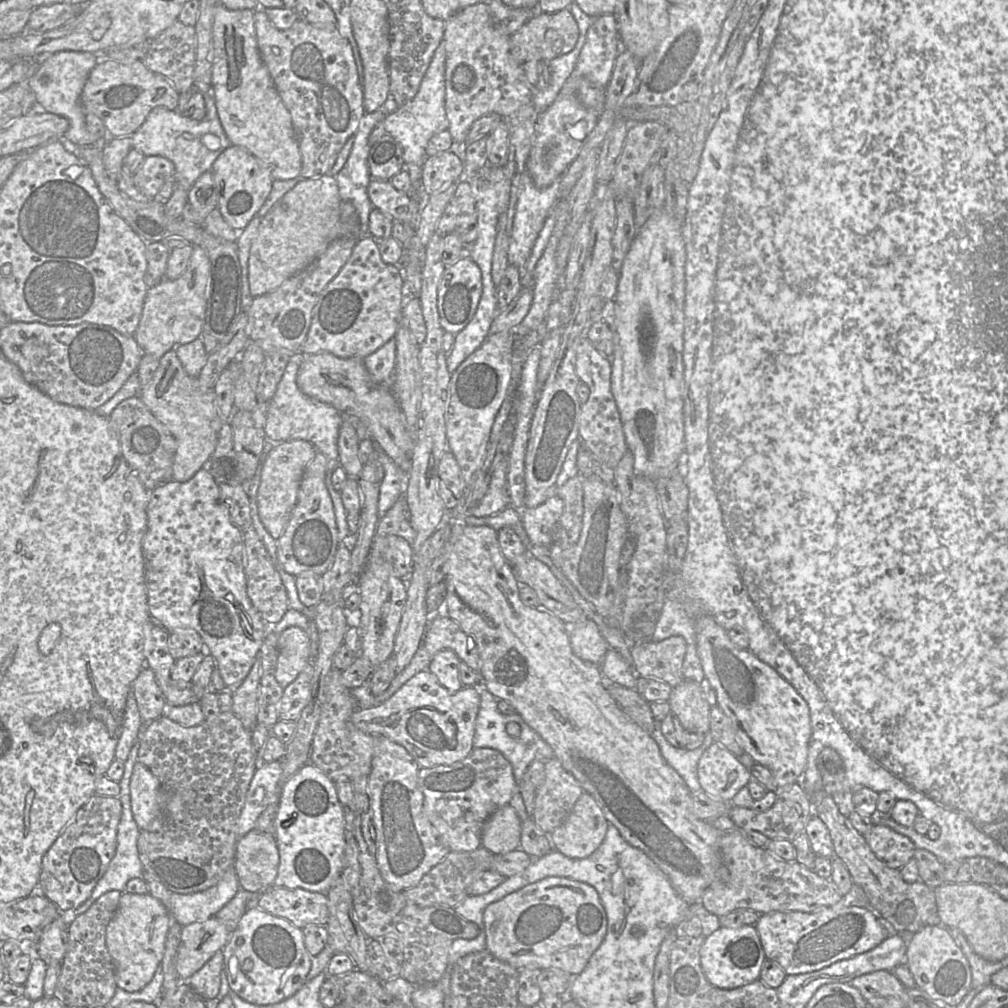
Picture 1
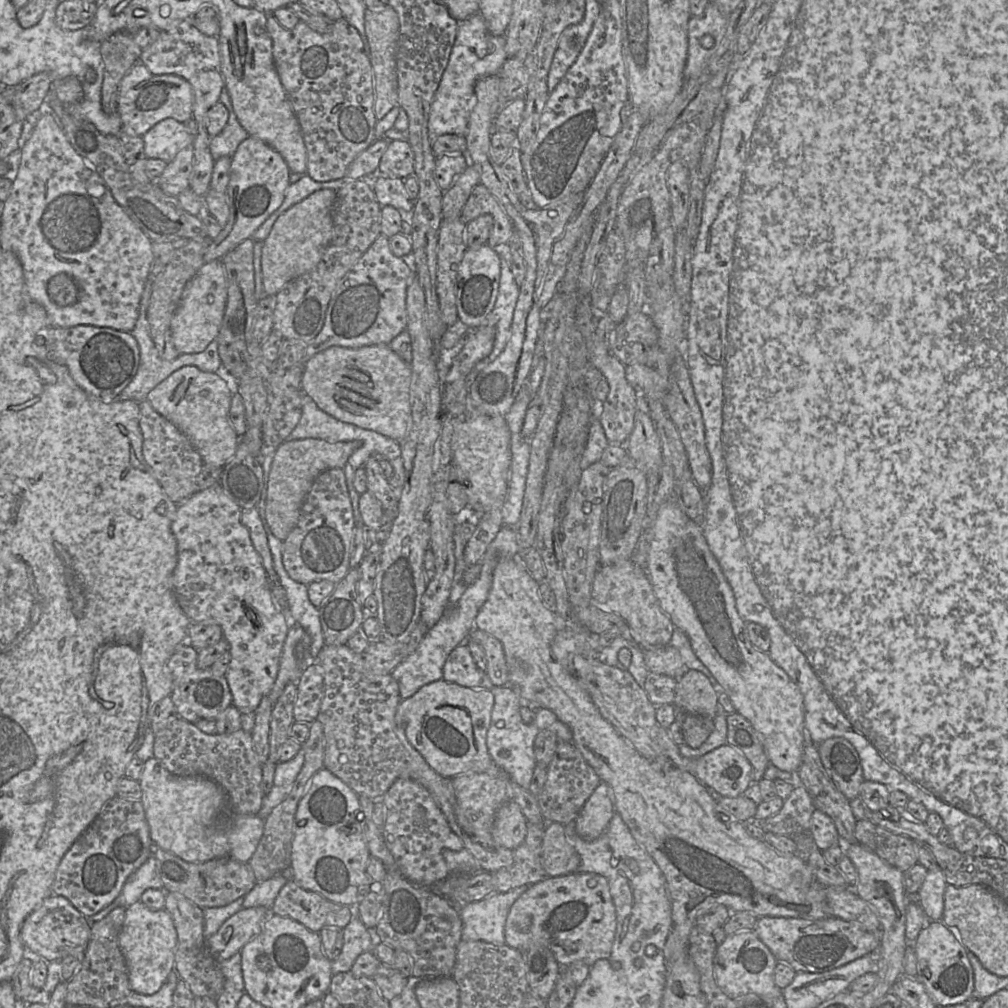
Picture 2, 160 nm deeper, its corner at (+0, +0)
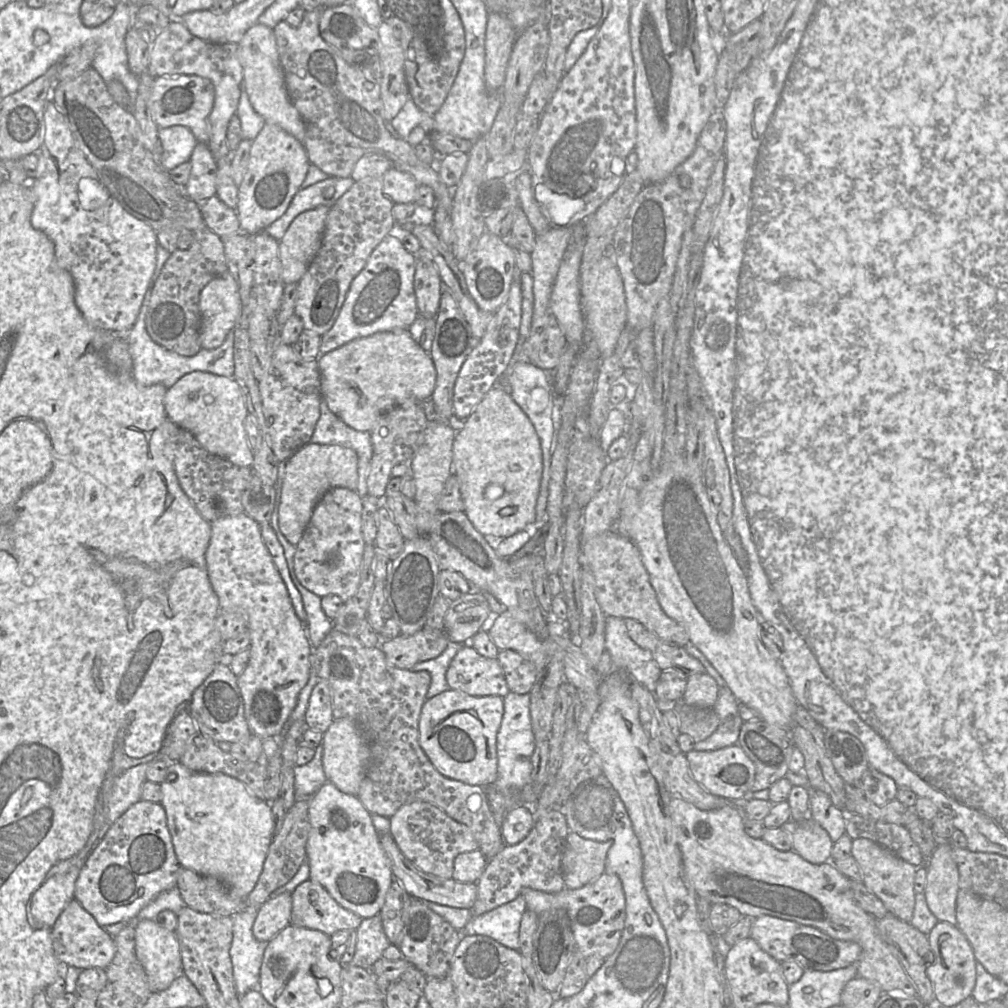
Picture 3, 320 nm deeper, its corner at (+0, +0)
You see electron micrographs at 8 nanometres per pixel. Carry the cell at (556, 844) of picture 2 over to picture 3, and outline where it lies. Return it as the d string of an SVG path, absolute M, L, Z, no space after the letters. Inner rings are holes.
M569 831L562 856L562 873L568 889L578 889L605 873L610 843L585 839Z

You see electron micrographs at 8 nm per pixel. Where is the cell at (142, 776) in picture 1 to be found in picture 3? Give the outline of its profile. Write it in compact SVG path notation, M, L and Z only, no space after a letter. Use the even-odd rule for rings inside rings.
M179 762L168 767L166 777L159 784L162 794L160 804L166 812L167 826L179 864L198 874L222 880L235 895L246 899L259 879L274 835L269 802L255 797L236 778L223 773L195 772Z

